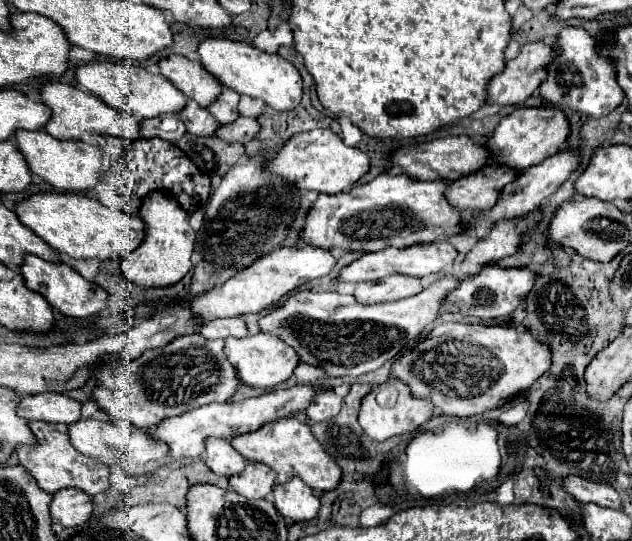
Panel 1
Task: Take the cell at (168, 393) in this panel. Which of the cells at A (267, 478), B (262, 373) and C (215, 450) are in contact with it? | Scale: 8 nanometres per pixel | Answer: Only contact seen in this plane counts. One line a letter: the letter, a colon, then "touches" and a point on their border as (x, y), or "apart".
A: apart
B: touches (231, 364)
C: apart

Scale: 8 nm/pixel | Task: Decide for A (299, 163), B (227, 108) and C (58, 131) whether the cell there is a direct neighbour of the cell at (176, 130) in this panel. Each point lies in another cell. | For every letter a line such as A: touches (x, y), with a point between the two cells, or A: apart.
A: apart
B: apart
C: touches (139, 129)

